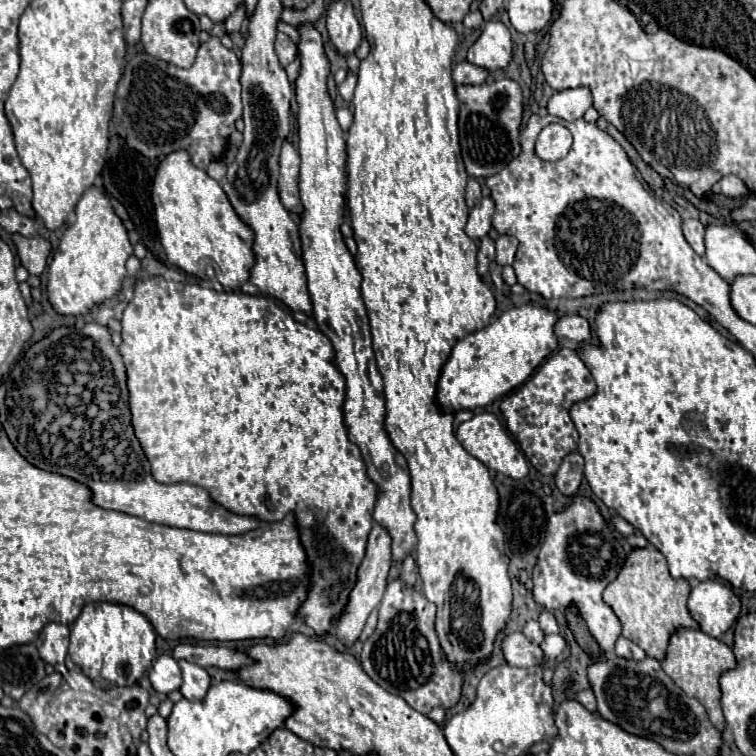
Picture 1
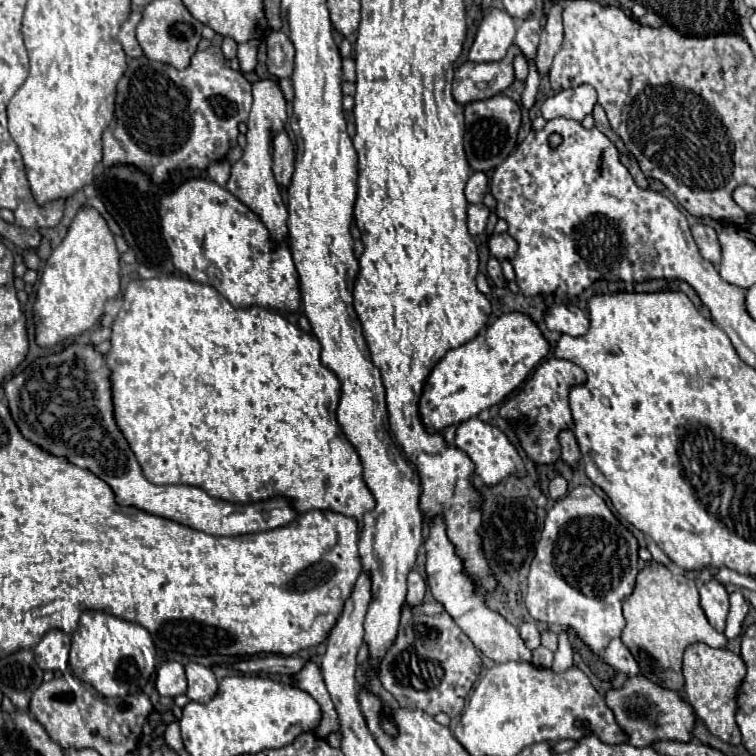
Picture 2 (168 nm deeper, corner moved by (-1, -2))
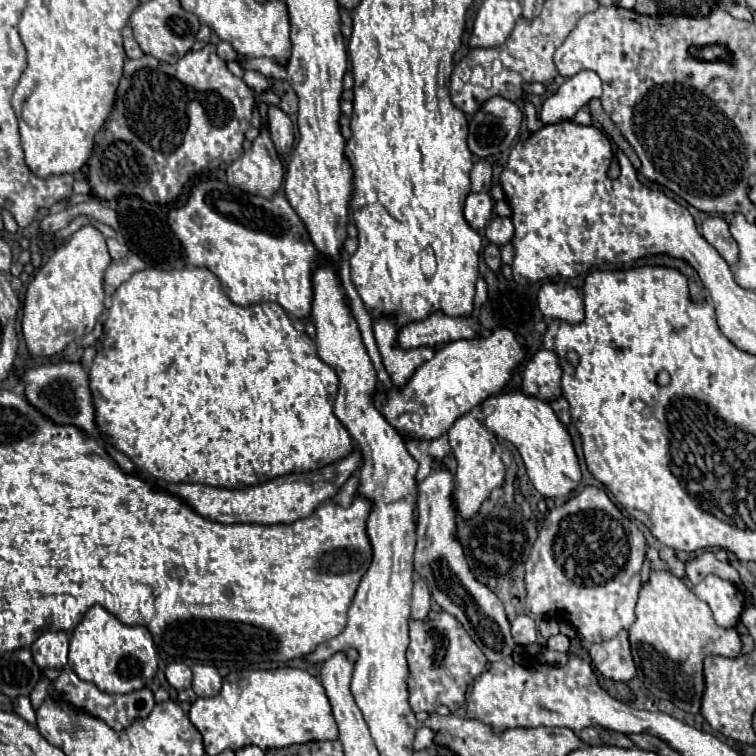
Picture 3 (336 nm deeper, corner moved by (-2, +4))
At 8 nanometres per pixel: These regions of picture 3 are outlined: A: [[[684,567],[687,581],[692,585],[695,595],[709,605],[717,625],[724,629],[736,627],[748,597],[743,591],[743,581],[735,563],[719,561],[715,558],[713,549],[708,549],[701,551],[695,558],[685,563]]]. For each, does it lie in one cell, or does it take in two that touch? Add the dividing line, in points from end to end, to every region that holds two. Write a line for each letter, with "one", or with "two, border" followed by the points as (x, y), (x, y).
A: two, border (692, 586), (707, 574), (712, 573), (727, 579), (742, 589)

